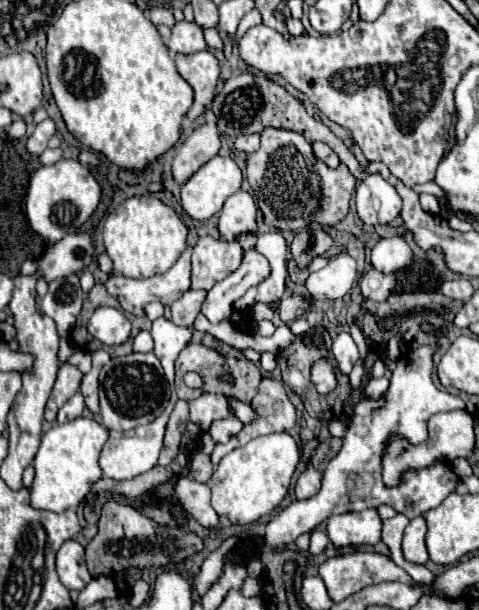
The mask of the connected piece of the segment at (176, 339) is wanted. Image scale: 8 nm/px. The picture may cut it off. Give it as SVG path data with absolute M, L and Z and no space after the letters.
M157 318L153 322L153 326L155 326L155 332L151 328L151 336L155 340L155 350L153 352L161 360L167 380L173 380L175 378L173 364L175 364L179 352L191 340L193 329L181 328L181 326L177 326L171 320L165 320L165 318Z

